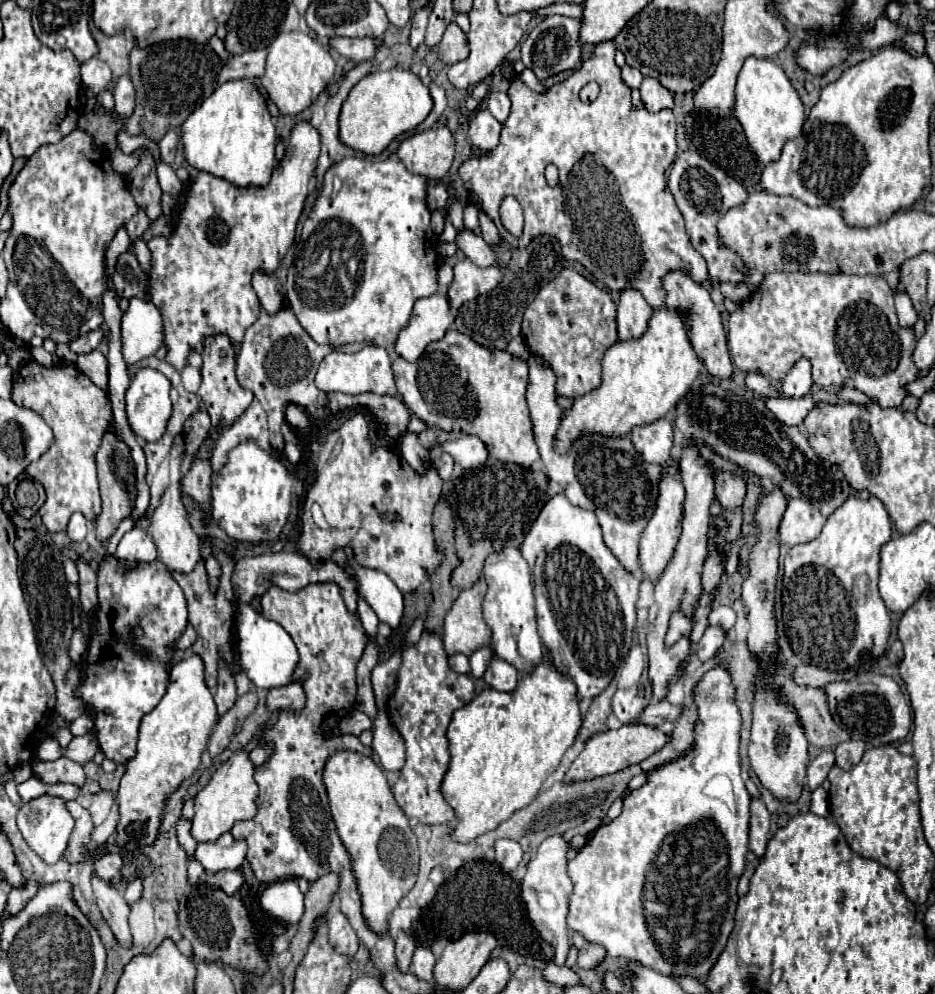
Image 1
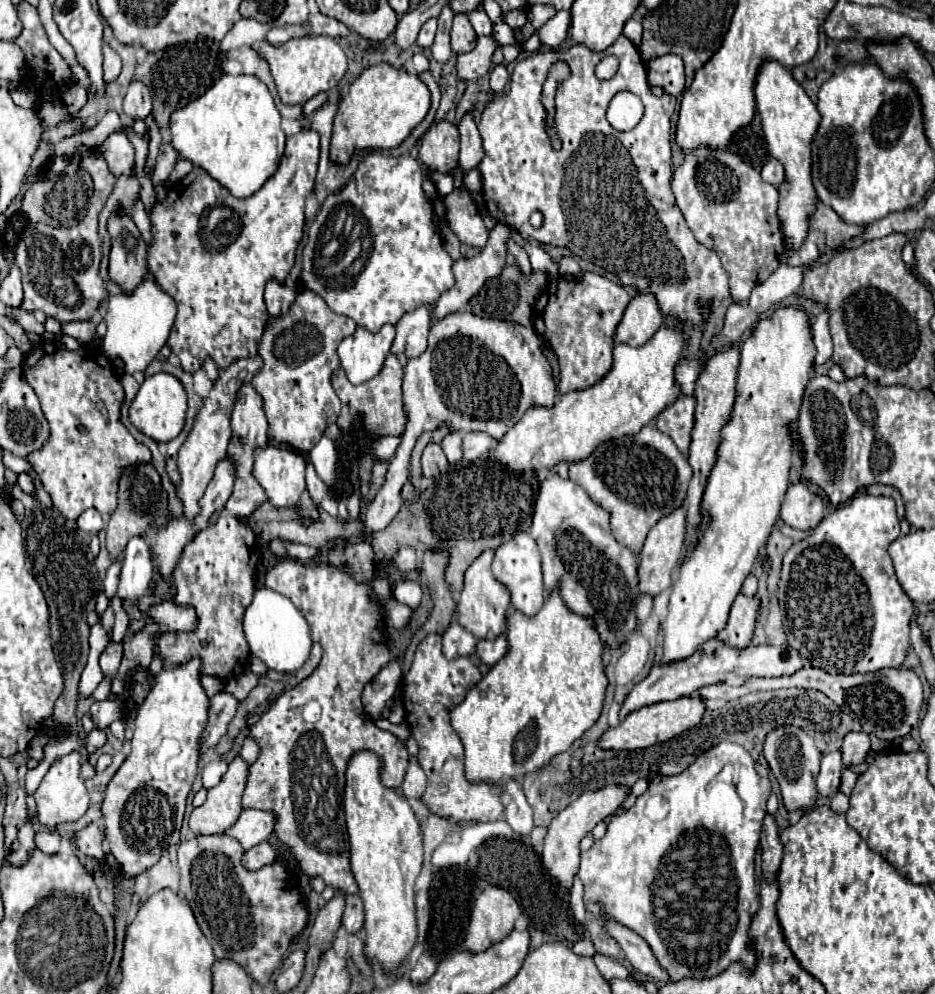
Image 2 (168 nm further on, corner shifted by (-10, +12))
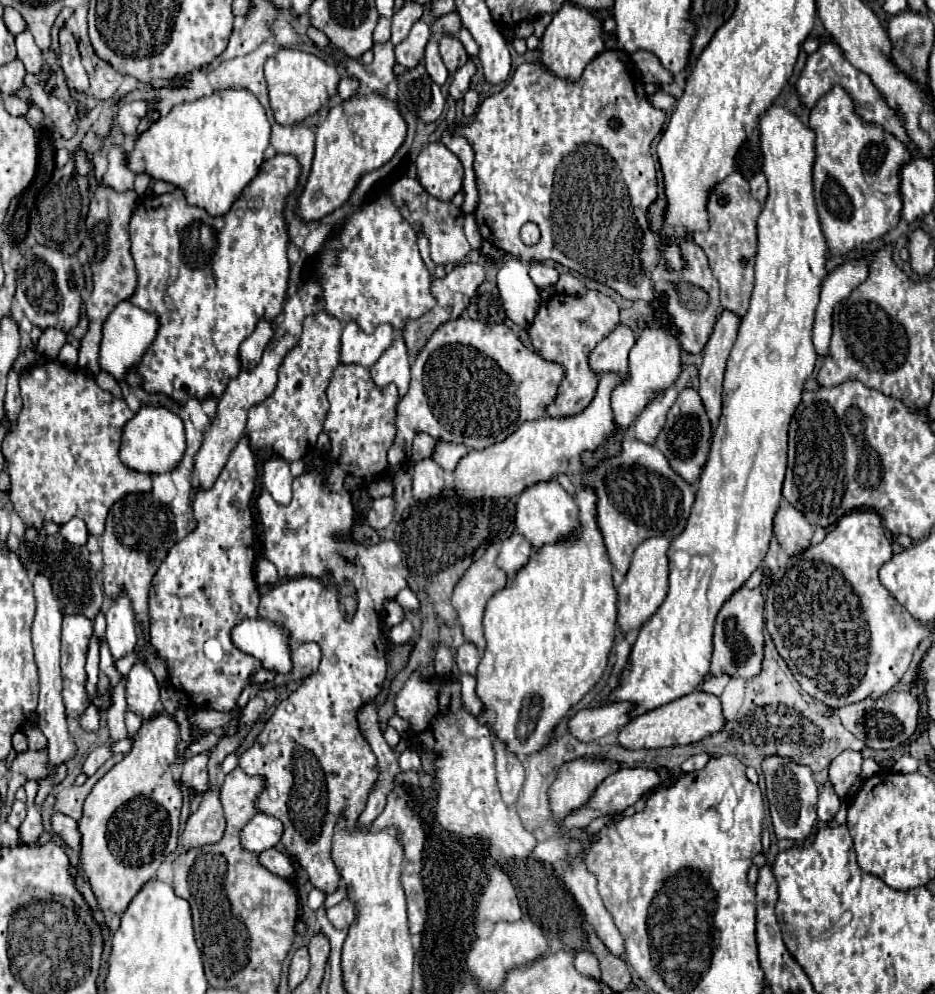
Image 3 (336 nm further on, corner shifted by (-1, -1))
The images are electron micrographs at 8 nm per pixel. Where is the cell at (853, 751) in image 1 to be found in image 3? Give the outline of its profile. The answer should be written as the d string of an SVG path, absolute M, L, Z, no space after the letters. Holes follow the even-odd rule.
M845 750L841 752L829 766L829 782L835 790L835 794L843 800L849 792L849 788L855 784L855 780L861 774L861 764L863 764L863 756L861 752L853 752L853 750Z

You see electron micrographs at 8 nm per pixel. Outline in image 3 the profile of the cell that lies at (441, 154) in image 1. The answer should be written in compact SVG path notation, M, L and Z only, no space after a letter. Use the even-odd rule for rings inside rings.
M441 142L429 144L417 156L417 180L437 200L449 202L463 186L459 158Z

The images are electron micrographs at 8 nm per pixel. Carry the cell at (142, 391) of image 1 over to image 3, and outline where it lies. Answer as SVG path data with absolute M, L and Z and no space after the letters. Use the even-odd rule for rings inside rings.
M143 406L133 420L129 420L123 428L123 442L119 450L121 462L135 472L141 474L167 474L173 472L173 466L181 462L181 454L185 452L185 430L183 422L177 414L167 408Z

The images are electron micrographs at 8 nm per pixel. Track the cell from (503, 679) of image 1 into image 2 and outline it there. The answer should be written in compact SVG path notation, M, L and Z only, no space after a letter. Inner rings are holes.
M500 635L496 639L480 639L476 647L476 655L480 657L480 661L488 665L496 665L506 653L508 653L506 635Z

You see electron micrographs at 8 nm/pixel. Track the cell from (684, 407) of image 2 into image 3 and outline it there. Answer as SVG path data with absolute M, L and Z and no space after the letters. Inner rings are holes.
M695 388L681 390L673 406L669 408L665 426L655 440L655 446L665 454L669 466L673 466L673 470L677 470L677 474L681 474L681 478L685 478L685 482L689 484L695 484L699 480L699 474L707 462L711 446L711 430L713 428L709 416L705 414L705 406L701 406L701 396L697 394L697 390Z

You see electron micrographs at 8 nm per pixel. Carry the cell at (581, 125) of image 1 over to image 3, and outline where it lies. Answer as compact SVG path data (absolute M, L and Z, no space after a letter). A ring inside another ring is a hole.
M613 48L597 54L577 82L561 80L539 64L521 64L503 90L481 102L473 122L451 124L449 132L463 136L475 152L473 168L479 188L475 218L483 240L527 262L555 260L587 278L611 286L627 300L641 298L649 304L655 296L665 296L669 320L681 328L679 338L683 350L699 354L717 320L719 284L707 264L705 252L693 240L681 242L687 268L665 270L661 252L663 238L651 232L647 222L647 208L657 198L651 142L664 125L665 112L647 100L641 74L633 69L631 56ZM611 120L619 122L617 130L611 126ZM545 144L549 144L549 154L541 152ZM525 222L535 222L541 230L541 240L535 246L525 246L519 238Z

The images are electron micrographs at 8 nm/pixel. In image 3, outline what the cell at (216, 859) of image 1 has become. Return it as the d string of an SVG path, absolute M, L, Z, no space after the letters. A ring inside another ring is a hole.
M259 812L241 832L241 844L243 848L261 854L261 850L273 848L279 844L283 834L281 820Z

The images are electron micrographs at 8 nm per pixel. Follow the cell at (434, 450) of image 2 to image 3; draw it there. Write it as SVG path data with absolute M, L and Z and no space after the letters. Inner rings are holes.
M425 458L415 464L415 476L413 476L413 496L417 500L431 498L433 494L439 494L443 490L443 470L437 466L431 458Z

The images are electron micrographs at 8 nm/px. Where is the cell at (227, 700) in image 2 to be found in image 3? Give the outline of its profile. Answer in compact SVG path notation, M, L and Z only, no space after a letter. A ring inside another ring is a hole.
M203 752L203 754L197 754L189 760L185 760L183 774L181 774L181 784L195 790L195 794L205 794L205 790L209 790L207 758L209 758L209 754Z

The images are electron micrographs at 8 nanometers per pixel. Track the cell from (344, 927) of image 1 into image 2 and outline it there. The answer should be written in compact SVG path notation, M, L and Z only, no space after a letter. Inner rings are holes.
M346 895L346 911L342 917L342 927L348 933L358 933L364 927L364 907L358 895Z

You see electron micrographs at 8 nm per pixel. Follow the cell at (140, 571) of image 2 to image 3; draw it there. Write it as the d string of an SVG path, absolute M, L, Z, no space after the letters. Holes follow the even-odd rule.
M121 594L109 608L107 616L107 644L113 654L113 660L119 660L135 650L137 630L133 608L127 594Z

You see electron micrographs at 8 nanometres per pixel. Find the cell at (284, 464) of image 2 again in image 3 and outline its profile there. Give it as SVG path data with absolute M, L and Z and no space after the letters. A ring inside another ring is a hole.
M273 458L265 462L265 478L263 486L269 490L269 494L275 498L279 504L289 504L291 502L291 482L293 474L289 472L289 462L281 458Z

